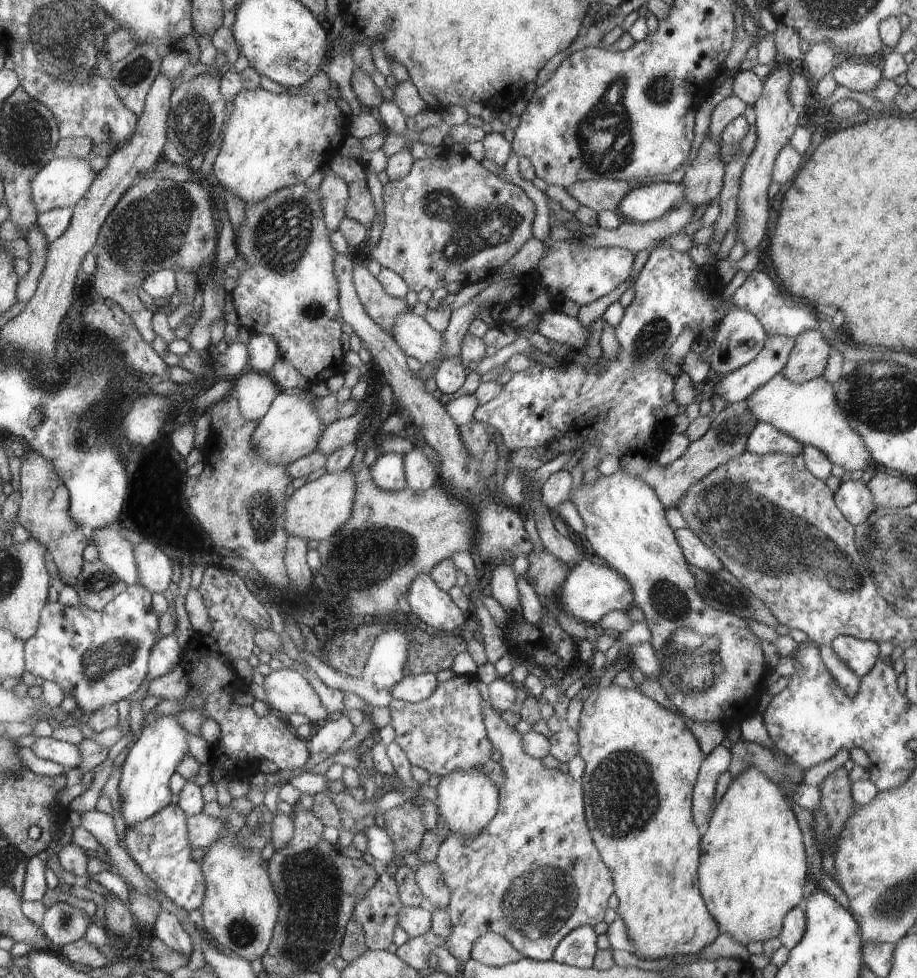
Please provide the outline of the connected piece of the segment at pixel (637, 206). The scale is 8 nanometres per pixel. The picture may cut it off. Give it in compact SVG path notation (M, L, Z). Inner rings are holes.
M663 179L632 189L617 206L618 214L624 220L639 223L654 221L670 211L680 198L685 198L685 188L680 180Z

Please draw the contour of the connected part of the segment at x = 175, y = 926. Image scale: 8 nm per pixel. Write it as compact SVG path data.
M161 908L154 930L156 938L160 939L170 950L190 957L194 950L192 940L174 913Z

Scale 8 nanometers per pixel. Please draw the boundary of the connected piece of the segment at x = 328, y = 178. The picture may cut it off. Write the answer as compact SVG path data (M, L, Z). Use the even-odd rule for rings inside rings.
M326 172L317 193L321 196L325 225L336 231L345 216L349 199L348 184L332 172Z

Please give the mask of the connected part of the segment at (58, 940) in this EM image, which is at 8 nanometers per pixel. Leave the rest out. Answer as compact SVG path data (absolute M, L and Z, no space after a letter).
M62 902L46 909L40 925L55 951L84 938L88 926L82 914L86 912Z

